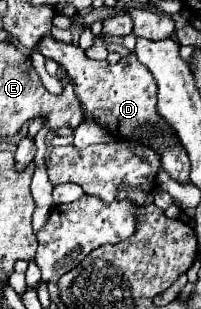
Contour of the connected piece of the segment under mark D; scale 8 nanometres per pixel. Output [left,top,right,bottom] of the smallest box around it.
[37,35,175,141]

